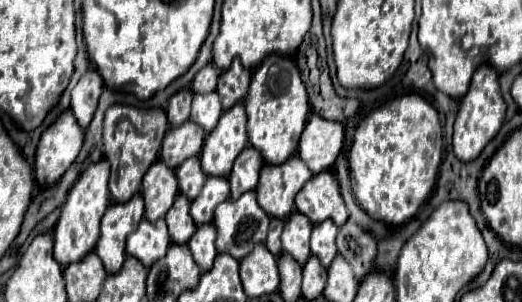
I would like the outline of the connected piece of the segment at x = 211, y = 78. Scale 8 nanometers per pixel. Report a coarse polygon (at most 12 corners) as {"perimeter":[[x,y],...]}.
{"perimeter":[[212,64],[196,74],[194,92],[216,90],[218,72]]}

